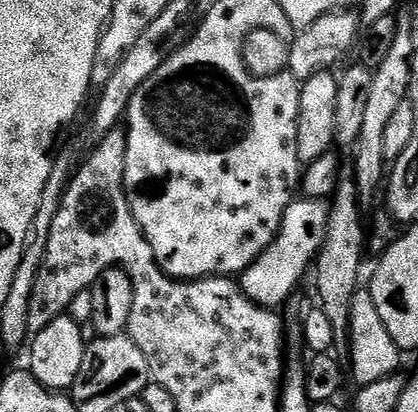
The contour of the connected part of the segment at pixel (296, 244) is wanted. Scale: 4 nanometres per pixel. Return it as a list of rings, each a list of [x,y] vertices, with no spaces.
[[[294,199],[285,212],[285,222],[281,224],[281,230],[277,233],[267,251],[240,274],[239,284],[241,292],[262,309],[280,310],[280,305],[297,289],[297,284],[305,277],[305,272],[310,272],[311,266],[316,262],[317,252],[323,247],[327,235],[327,223],[329,222],[329,205],[325,201],[310,201],[308,199]]]

